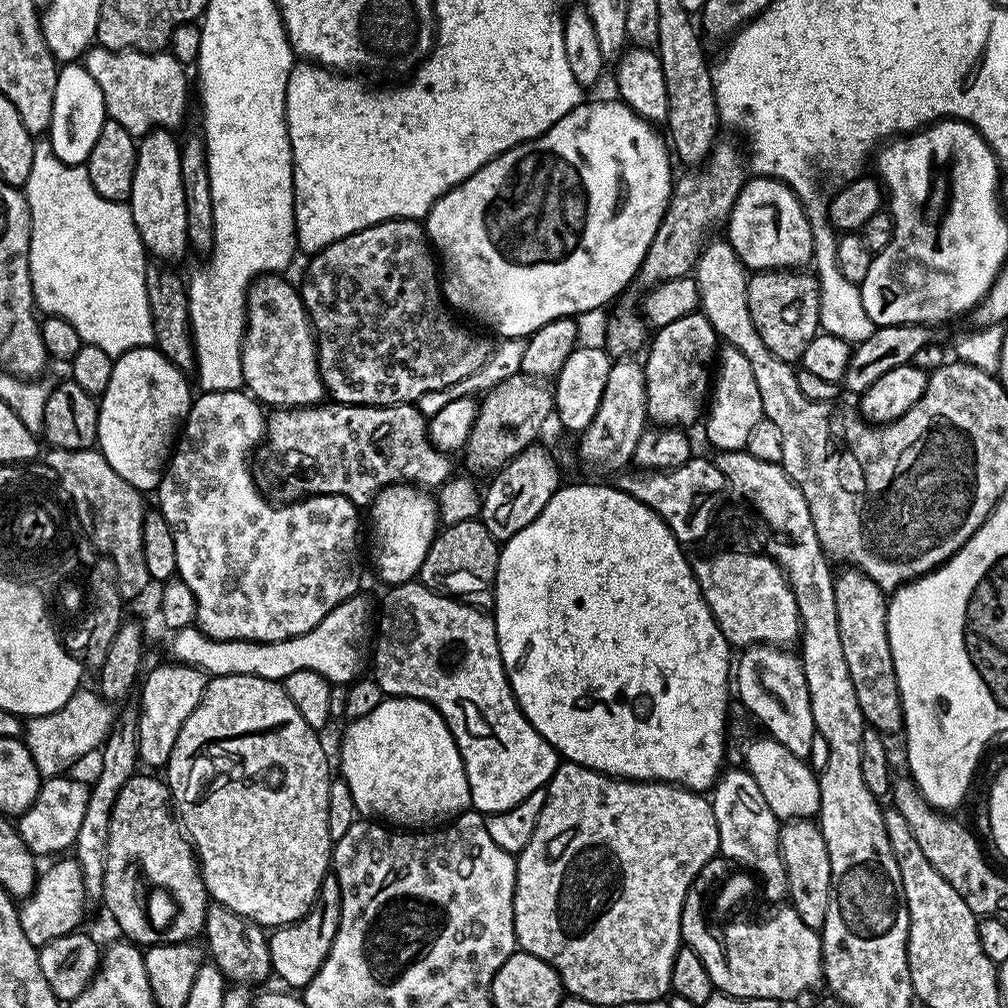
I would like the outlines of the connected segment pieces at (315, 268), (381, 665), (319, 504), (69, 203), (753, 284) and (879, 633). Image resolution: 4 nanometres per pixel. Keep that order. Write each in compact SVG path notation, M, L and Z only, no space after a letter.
M383 220L381 224L327 244L309 260L312 261L308 264L308 277L299 293L316 334L320 379L335 403L411 404L427 391L442 390L469 378L487 363L494 349L493 341L476 332L467 332L448 307L438 260L421 221Z
M419 582L397 584L389 587L387 591L388 593L384 596L384 605L381 608L379 605L378 608L380 629L378 627L375 629L374 647L370 652L370 668L372 664L373 670L376 671L374 673L375 682L384 692L385 697L392 698L397 694L413 696L415 700L425 700L427 704L440 711L440 716L446 722L464 763L466 778L470 786L471 807L481 814L510 810L514 806L518 806L518 802L522 802L530 794L534 794L534 790L544 788L548 779L555 774L556 765L561 763L562 757L554 750L554 746L550 746L550 742L546 742L546 738L542 738L542 734L538 734L538 730L534 730L534 726L524 717L524 711L520 709L520 703L516 700L515 694L512 693L512 687L508 681L498 646L495 619L487 611L474 608L471 604L463 604L461 600L453 600L451 596L445 596L443 592L434 592Z
M201 391L193 399L192 409L188 411L188 419L182 425L182 435L175 445L174 451L160 477L158 510L166 518L170 530L174 534L174 550L178 553L176 576L186 586L190 586L190 594L196 599L196 624L204 635L211 640L253 640L254 642L278 642L289 640L295 636L314 630L344 600L348 600L361 591L360 560L356 555L360 552L360 544L356 535L360 532L360 516L357 505L341 496L305 496L295 502L284 502L277 506L273 501L260 495L256 488L256 479L252 477L250 461L266 436L266 412L263 407L247 391L206 392Z
M37 143L34 150L34 166L30 166L30 178L24 185L22 191L28 197L28 209L32 219L32 229L30 230L30 282L32 283L32 299L35 307L44 316L57 316L66 318L78 330L81 341L86 344L98 346L98 350L106 350L106 354L113 358L126 354L135 348L149 347L154 341L154 326L150 322L150 302L146 298L146 249L140 240L138 230L134 226L132 209L127 203L119 200L107 200L94 190L90 182L90 174L84 164L63 164L52 152L47 143Z
M808 270L753 271L748 278L748 305L754 330L762 334L766 350L789 362L799 362L806 346L821 331L820 282Z
M848 566L844 573L834 579L834 606L838 610L838 638L842 638L842 655L846 658L846 666L850 666L850 678L854 682L854 694L858 694L858 706L862 710L865 721L881 734L899 733L904 727L902 714L902 698L898 690L898 682L894 674L894 658L890 654L890 638L888 637L888 600L885 589L880 588L866 574L857 568Z

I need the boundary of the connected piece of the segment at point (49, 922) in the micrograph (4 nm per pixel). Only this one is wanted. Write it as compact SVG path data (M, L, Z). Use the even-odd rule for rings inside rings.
M56 858L48 869L36 877L36 885L29 896L23 897L19 905L22 931L26 938L37 946L42 946L54 938L77 931L84 920L84 904L88 895L82 882L82 870L75 858ZM68 859L68 860L64 860ZM56 860L56 861L55 861Z

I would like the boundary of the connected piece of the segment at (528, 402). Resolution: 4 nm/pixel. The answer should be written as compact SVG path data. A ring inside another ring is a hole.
M523 374L506 378L492 389L483 393L476 410L476 421L468 435L468 442L462 449L464 464L469 473L495 473L508 461L526 450L528 445L537 443L540 431L548 416L554 412L554 392L547 383Z

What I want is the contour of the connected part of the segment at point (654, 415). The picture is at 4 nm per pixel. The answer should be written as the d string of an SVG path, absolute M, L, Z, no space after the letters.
M697 310L691 312L689 316L678 318L670 322L667 326L659 329L655 333L656 341L647 349L648 360L643 361L644 381L646 382L646 398L648 399L648 420L660 426L688 426L696 419L701 419L702 413L706 408L706 401L710 396L710 369L718 356L718 337L714 326L704 313Z

